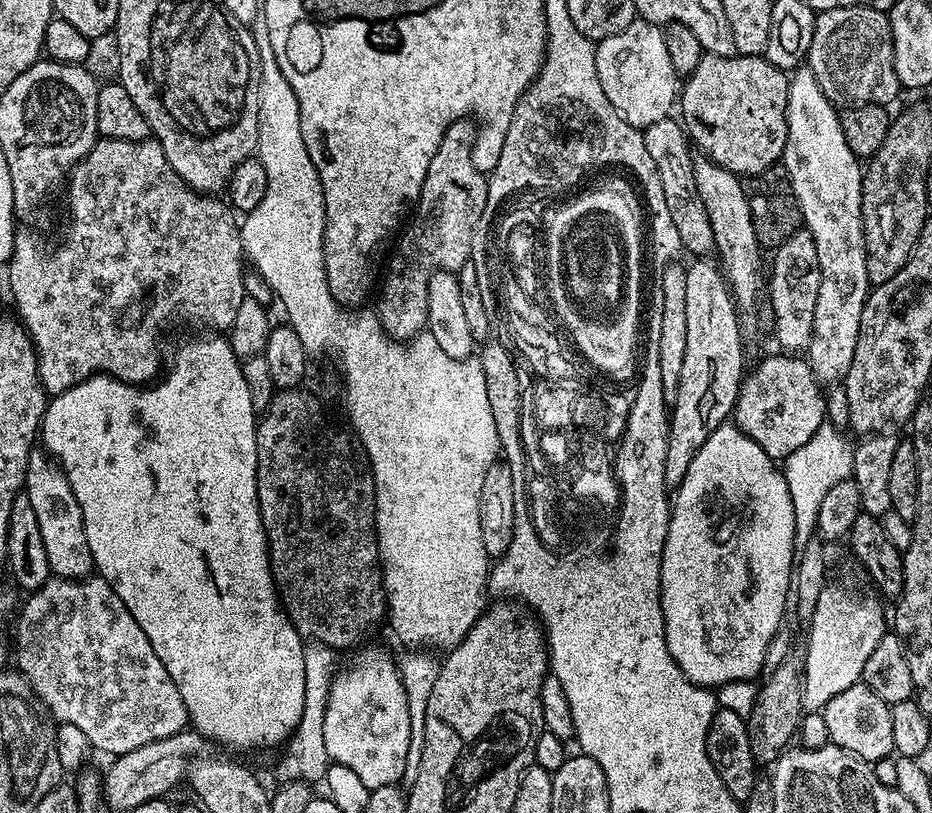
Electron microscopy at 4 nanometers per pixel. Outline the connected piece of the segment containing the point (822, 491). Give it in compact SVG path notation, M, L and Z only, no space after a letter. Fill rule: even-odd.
M825 422L815 432L814 437L805 445L794 450L782 464L782 471L790 490L794 505L795 542L797 547L804 547L814 538L817 531L817 516L822 501L829 490L838 482L851 477L853 468L853 445L830 423Z

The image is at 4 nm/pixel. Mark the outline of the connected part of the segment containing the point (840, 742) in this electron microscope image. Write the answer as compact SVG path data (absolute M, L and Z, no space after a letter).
M859 682L840 694L836 694L823 709L826 727L830 730L830 741L836 747L854 754L859 760L875 762L892 756L894 752L894 729L890 722L891 707L878 698L870 686Z

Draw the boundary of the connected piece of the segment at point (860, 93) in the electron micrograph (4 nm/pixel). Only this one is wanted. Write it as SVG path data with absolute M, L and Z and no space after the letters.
M846 6L826 10L817 15L814 38L810 41L806 67L812 71L814 78L818 78L818 86L822 86L822 90L827 94L829 100L891 105L891 100L896 95L901 95L902 92L898 82L898 70L894 70L893 62L892 31L887 12L879 12L877 8Z

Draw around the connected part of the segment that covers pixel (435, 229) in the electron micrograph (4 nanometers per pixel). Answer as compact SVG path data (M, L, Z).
M468 118L454 120L444 129L438 151L430 158L430 170L426 170L420 199L414 205L412 225L403 229L404 237L402 232L396 253L395 248L391 253L392 261L391 256L387 261L388 273L385 276L383 273L378 288L380 301L374 308L380 325L394 340L407 342L425 331L428 283L432 275L436 272L459 273L460 267L472 259L471 239L488 199L488 176L474 166L472 157L477 131L477 125Z

